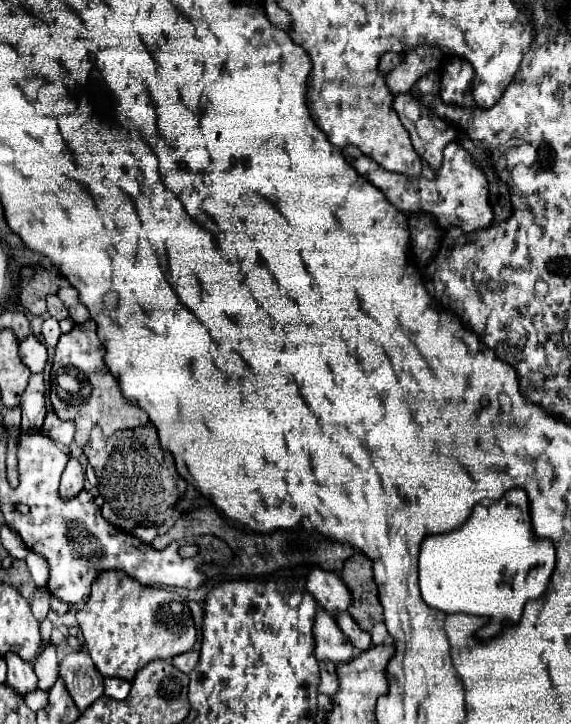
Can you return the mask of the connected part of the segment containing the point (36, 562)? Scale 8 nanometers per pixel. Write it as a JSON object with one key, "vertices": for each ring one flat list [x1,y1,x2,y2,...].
{"vertices":[[29,552,27,558,25,558,25,562,27,562,27,568,29,568,35,584,37,584,39,588,45,588,47,578,49,578,49,568,47,568,43,556,37,556,35,552]]}

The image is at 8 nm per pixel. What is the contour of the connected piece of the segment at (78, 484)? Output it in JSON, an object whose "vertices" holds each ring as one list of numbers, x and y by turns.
{"vertices":[[71,458,61,476,61,494,63,496,79,494,83,490,83,482,85,482,85,472,81,462,77,458]]}

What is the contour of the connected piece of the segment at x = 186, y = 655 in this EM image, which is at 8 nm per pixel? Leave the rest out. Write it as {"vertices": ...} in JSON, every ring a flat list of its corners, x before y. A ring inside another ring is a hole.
{"vertices":[[197,650,183,652,183,654,177,654,177,656,173,658,173,664,175,664,181,672,185,672,185,674,189,674,189,672,197,666,197,662,199,662,199,652,197,652]]}

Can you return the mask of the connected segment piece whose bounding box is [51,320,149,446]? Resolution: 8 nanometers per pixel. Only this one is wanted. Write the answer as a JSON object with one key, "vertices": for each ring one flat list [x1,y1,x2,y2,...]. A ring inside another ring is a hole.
{"vertices":[[89,320,85,324,75,326,69,334,61,334,57,348,55,348,55,358,53,358,53,372,51,372,51,404,55,414,61,420,71,420,75,424,75,442,79,446,85,446,89,440,89,432,93,426,101,426,103,434,111,436,117,430,123,428,137,428,141,426,139,422,147,422,147,414,129,404,121,390,117,380,109,374,103,356,105,356,105,348,101,344,101,340,97,338,95,332,95,320],[61,374,71,374,79,386,77,388,59,388,57,386,57,378]]}

